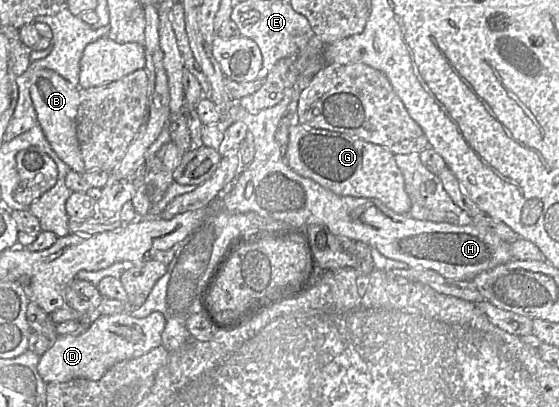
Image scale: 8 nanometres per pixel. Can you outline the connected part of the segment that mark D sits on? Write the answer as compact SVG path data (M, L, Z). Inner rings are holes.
M125 312L100 316L79 335L62 335L40 356L37 370L46 384L76 378L99 380L114 364L140 357L162 344L166 320L160 312L135 318Z

